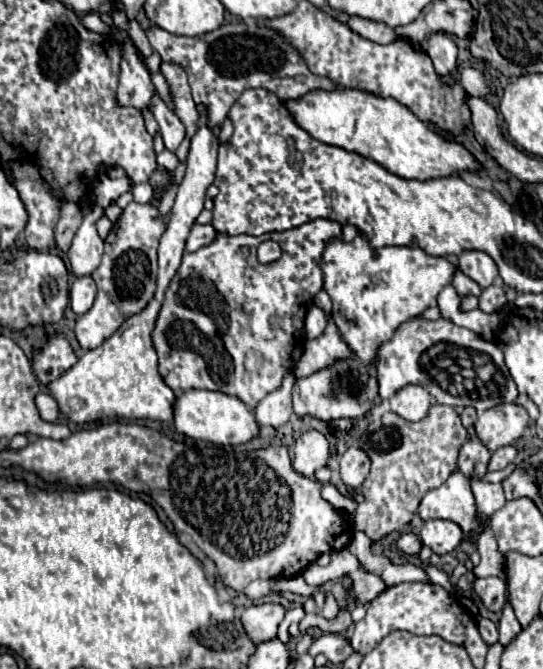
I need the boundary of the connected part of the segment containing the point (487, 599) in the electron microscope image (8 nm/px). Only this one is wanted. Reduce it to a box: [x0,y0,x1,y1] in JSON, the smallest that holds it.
[474,578,506,612]

